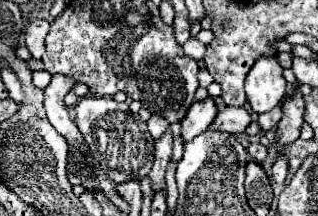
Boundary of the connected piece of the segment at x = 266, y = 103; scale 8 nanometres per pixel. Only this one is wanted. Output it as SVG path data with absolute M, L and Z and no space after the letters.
M276 56L260 58L246 78L246 100L256 114L272 110L286 94L286 80Z

